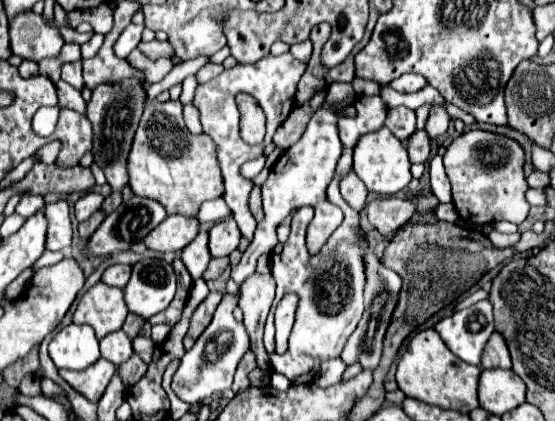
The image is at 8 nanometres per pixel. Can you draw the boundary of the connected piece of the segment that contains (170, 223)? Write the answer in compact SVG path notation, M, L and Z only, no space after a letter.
M171 214L153 232L149 232L149 236L145 236L143 242L157 252L179 254L197 236L199 226L201 224L197 218Z

